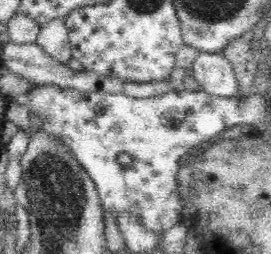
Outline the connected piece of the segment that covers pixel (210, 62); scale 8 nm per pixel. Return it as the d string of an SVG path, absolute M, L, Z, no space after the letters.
M200 52L193 63L193 77L209 95L236 97L238 83L232 64L222 53Z

